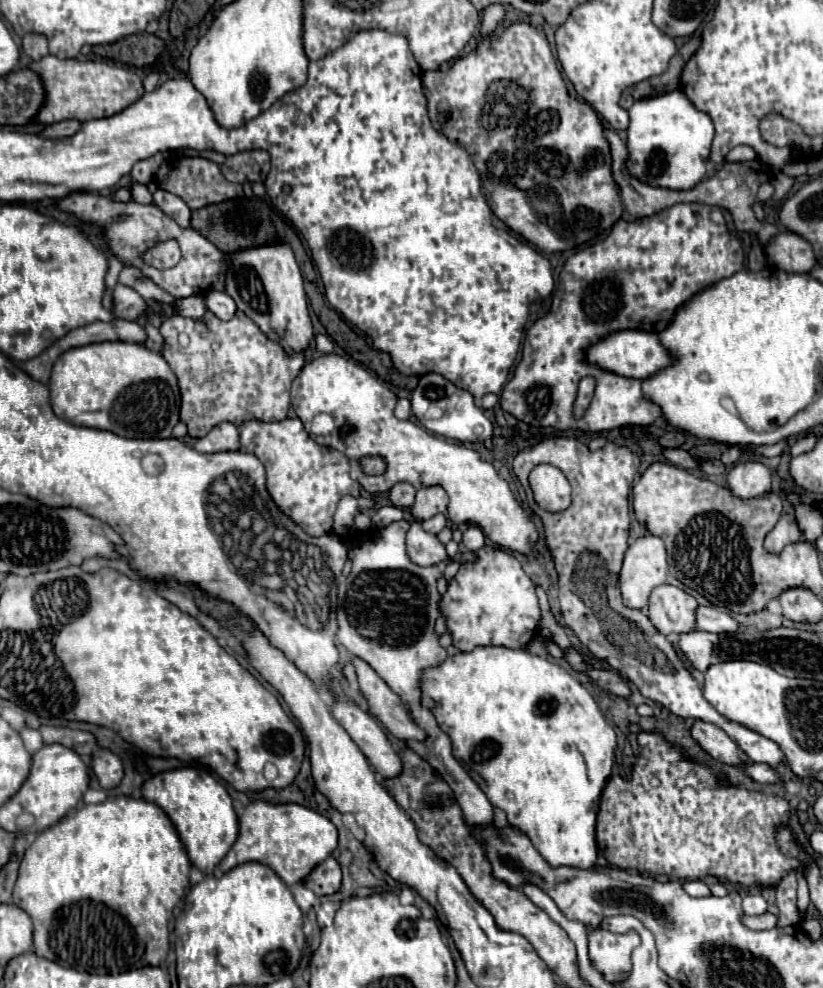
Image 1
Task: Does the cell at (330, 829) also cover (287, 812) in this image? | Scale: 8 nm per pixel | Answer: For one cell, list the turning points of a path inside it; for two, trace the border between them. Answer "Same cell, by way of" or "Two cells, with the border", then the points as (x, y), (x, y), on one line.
Same cell, by way of (308, 816)

